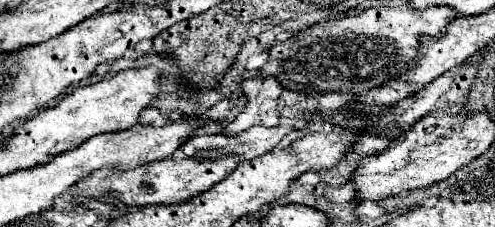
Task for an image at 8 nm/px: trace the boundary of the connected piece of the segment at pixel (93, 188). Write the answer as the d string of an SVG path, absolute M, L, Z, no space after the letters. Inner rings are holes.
M221 157L221 161L197 161L197 159L163 159L147 165L139 165L129 171L113 171L113 169L99 169L89 173L81 179L75 189L73 205L83 203L85 199L99 197L99 187L105 195L121 201L129 207L143 207L143 205L179 205L187 203L199 193L211 189L217 181L229 175L239 163L239 157Z

